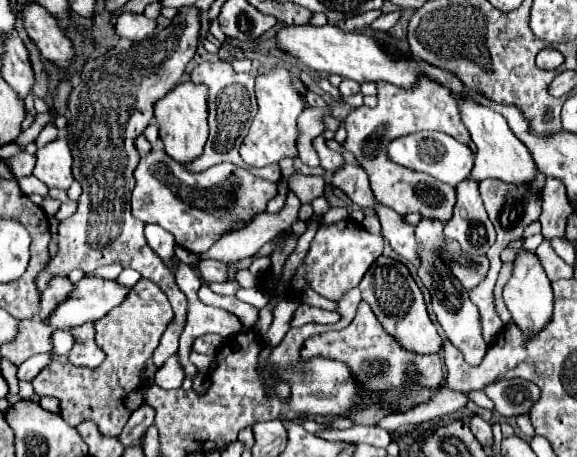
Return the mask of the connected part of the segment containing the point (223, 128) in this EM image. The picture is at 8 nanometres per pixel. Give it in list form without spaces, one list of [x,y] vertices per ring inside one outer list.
[[[215,61],[215,63],[201,63],[191,71],[191,81],[203,81],[209,89],[207,93],[207,109],[209,109],[209,139],[205,144],[205,153],[199,157],[199,161],[185,165],[191,171],[203,171],[211,165],[230,162],[239,167],[250,169],[239,155],[239,145],[243,137],[247,135],[247,127],[251,125],[255,113],[257,113],[257,101],[255,101],[255,75],[253,73],[235,73],[233,67],[227,61]]]

